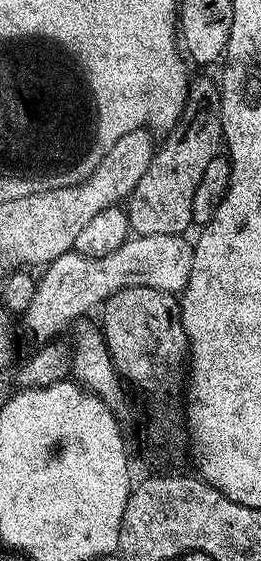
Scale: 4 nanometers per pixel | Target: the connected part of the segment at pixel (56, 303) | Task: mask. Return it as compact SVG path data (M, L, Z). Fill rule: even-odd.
M155 233L153 235L135 234L127 239L120 249L112 253L104 253L100 257L85 255L77 249L65 251L60 257L45 264L43 273L37 278L36 293L32 293L32 303L26 311L21 312L20 323L26 326L30 335L35 335L38 341L54 341L69 323L75 324L86 317L86 314L99 305L105 304L110 296L125 287L147 287L148 289L160 289L171 293L181 292L188 285L188 277L192 273L192 257L194 256L194 243L186 240L182 233Z

